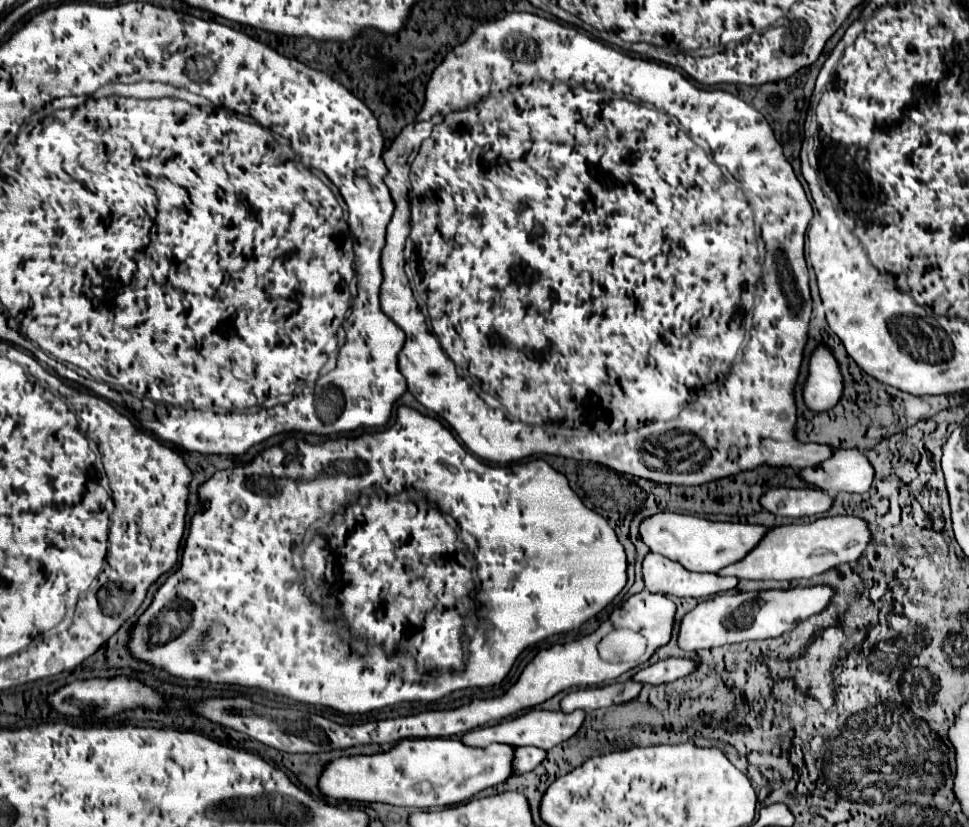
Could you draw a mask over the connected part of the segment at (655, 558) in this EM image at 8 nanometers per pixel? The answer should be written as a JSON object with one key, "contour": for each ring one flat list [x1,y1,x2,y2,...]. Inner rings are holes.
{"contour":[[647,554,643,560,643,580,649,592,663,592,679,598,707,598,739,584,735,576,719,576,709,572,691,572,681,564,667,560,663,554]]}

